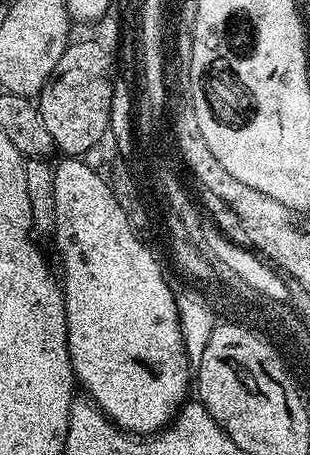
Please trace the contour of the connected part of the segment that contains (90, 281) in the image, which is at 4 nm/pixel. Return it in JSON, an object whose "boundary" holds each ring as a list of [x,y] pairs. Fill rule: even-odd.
{"boundary":[[[63,158],[60,164],[54,165],[53,174],[53,202],[55,203],[55,248],[63,259],[63,276],[61,272],[61,287],[63,289],[63,301],[65,302],[65,314],[67,315],[67,349],[71,355],[71,369],[75,371],[75,378],[80,389],[83,388],[92,404],[96,404],[111,423],[123,429],[125,432],[142,438],[148,434],[154,434],[167,427],[171,423],[176,412],[183,407],[187,396],[187,379],[192,379],[193,372],[187,359],[187,348],[183,345],[183,331],[179,325],[178,302],[172,285],[167,285],[165,268],[157,259],[156,253],[150,247],[140,247],[140,239],[137,234],[132,234],[129,227],[127,209],[121,200],[115,196],[116,189],[103,185],[97,175],[98,167],[89,166],[83,158]]]}

